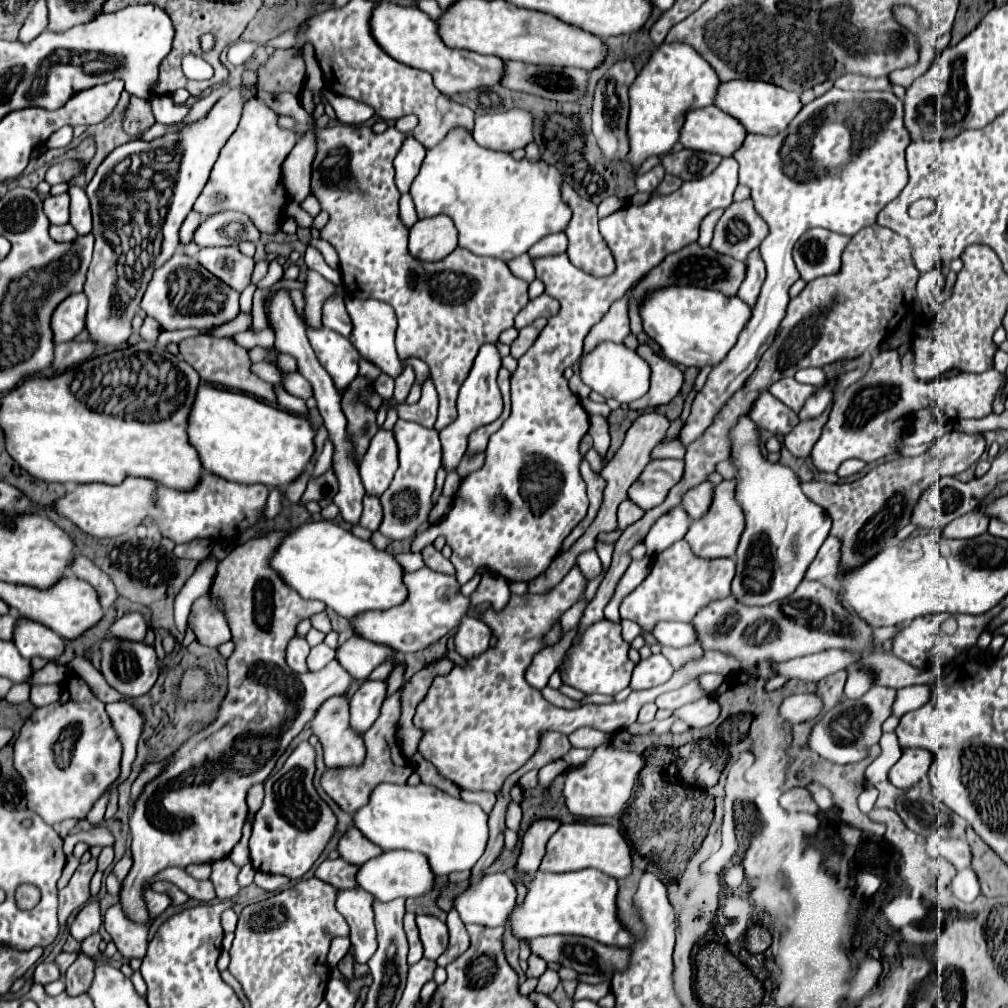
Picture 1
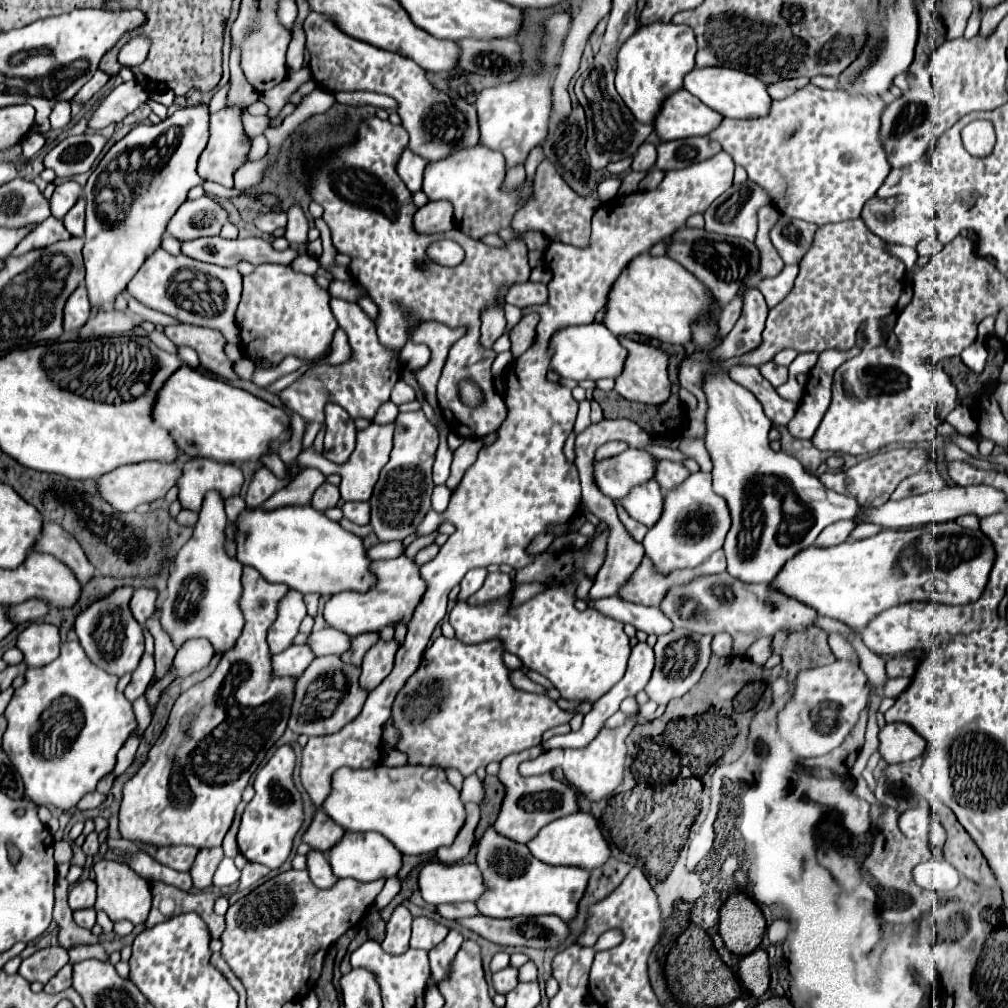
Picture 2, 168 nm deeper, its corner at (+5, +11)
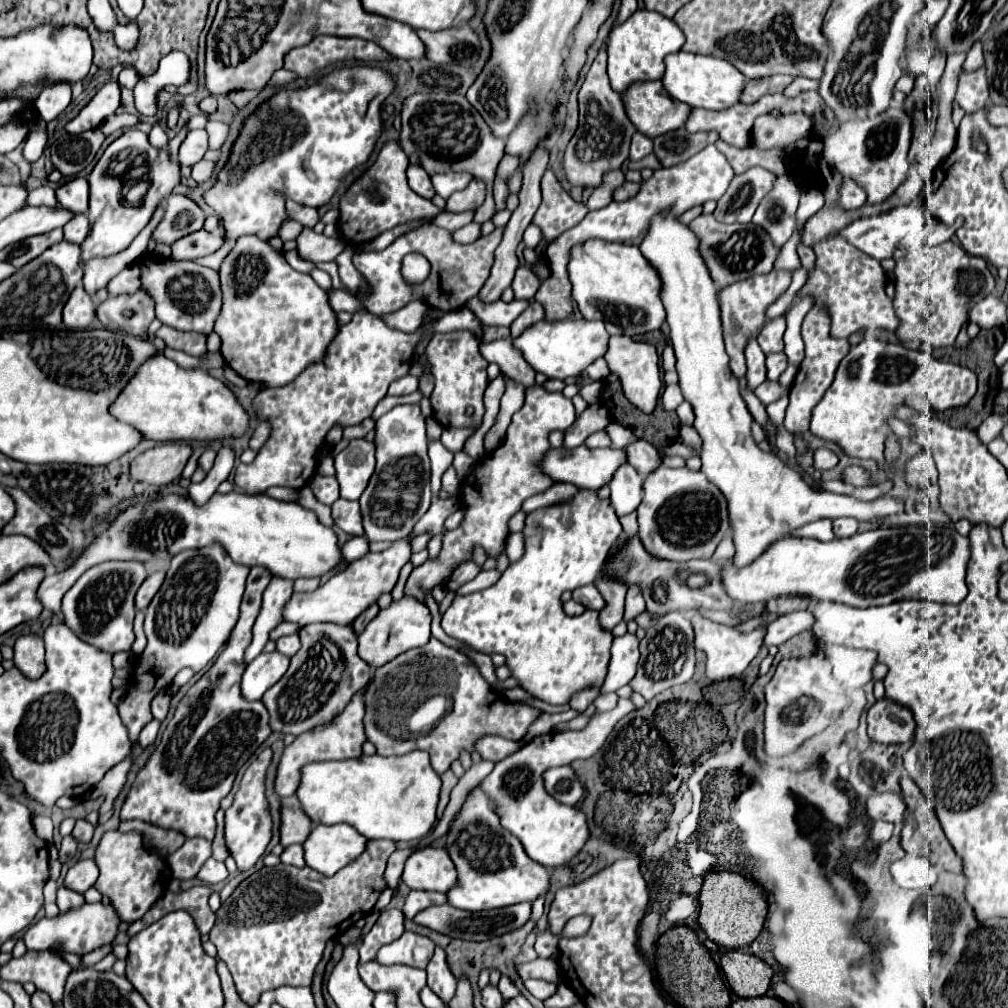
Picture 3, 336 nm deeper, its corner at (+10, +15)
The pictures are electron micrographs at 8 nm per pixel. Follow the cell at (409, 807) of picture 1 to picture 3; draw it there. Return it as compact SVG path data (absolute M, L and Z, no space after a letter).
M412 751L404 757L362 755L360 759L318 761L306 765L296 795L316 825L348 823L368 839L422 841L438 821L436 807L440 785L440 775L432 769L428 753Z

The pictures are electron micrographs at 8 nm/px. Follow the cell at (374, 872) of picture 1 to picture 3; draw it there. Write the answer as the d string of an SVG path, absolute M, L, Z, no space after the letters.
M316 825L304 841L304 859L310 869L334 875L348 863L356 861L368 845L368 839L352 825Z

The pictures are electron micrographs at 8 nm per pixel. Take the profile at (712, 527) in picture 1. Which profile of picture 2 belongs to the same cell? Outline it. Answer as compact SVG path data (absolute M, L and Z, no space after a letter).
M697 471L689 475L685 483L677 485L677 489L665 493L663 513L657 525L647 531L643 547L655 571L661 575L669 575L673 569L693 569L709 559L711 553L719 551L729 527L729 509L725 505L725 499L711 489L711 473Z

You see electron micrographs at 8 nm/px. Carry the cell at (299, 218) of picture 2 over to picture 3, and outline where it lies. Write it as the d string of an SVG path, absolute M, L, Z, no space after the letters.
M304 227L302 233L296 239L298 253L302 259L320 263L320 261L334 261L346 247L346 243L340 237L326 237L316 235L310 227Z

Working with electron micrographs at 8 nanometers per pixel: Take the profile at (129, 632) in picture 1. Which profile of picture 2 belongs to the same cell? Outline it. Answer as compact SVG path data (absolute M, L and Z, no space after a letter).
M139 587L135 593L133 593L133 599L131 599L131 611L133 611L133 617L143 625L149 617L153 617L155 609L157 609L157 589L147 589L147 587Z

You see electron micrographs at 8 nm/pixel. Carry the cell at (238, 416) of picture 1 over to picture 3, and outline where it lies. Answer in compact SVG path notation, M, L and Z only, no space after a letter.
M162 353L140 367L140 373L132 377L112 405L112 415L140 429L146 439L162 443L238 439L250 427L250 415L228 385L210 377L204 369L184 369Z

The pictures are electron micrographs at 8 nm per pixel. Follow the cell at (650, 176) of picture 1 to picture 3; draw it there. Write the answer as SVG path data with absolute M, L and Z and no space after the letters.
M636 133L632 137L632 147L630 147L630 161L638 161L646 155L652 153L652 139L644 137L642 133Z

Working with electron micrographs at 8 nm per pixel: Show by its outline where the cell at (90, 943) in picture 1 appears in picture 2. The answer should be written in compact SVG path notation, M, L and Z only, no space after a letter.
M79 909L79 911L73 911L73 919L79 927L85 927L85 929L91 929L95 925L95 909Z

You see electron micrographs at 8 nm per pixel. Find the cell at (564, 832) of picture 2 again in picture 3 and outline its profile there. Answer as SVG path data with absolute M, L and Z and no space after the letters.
M620 699L616 709L596 713L588 727L582 731L558 731L536 737L510 759L506 757L504 761L496 763L494 771L482 781L480 787L488 793L490 801L494 803L502 825L520 839L530 859L538 861L540 865L546 865L548 869L566 865L582 851L590 837L586 815L576 807L554 803L554 799L548 797L548 793L544 791L542 773L548 767L570 765L576 759L594 757L612 735L614 725L634 709L636 705L630 699Z

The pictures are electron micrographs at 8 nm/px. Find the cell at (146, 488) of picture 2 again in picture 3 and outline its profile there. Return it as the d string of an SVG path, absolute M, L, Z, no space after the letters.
M164 443L148 449L130 463L130 481L148 485L168 485L176 481L190 457L192 449L184 443Z

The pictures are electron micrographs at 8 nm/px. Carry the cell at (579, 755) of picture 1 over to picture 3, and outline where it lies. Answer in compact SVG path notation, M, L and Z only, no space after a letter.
M626 633L622 637L614 637L608 675L606 675L606 681L600 689L600 693L618 691L620 687L624 687L632 681L632 677L636 675L638 659L640 659L638 645L640 645L640 641L636 635Z

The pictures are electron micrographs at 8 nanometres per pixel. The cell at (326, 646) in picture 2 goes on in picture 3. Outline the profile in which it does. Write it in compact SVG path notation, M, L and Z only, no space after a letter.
M294 633L294 635L288 635L288 637L280 637L278 641L276 641L276 649L280 651L280 653L284 653L284 655L296 655L298 651L300 651L300 637Z

